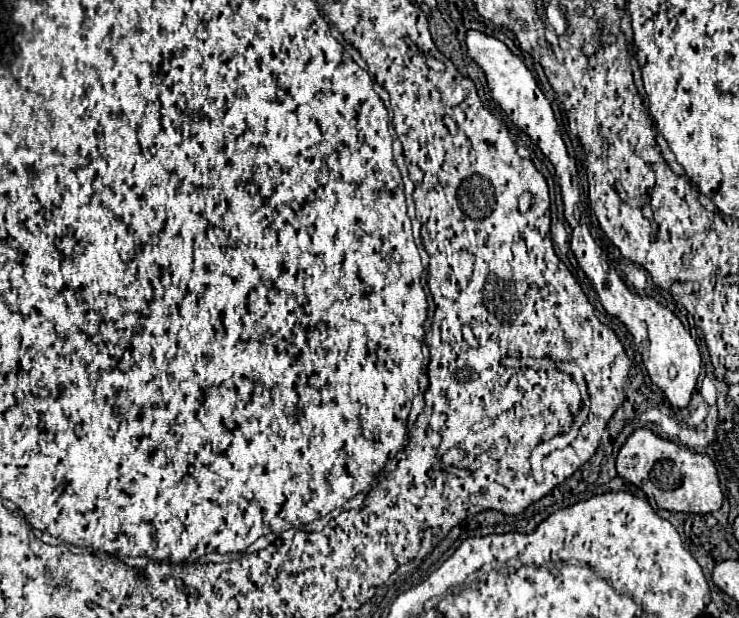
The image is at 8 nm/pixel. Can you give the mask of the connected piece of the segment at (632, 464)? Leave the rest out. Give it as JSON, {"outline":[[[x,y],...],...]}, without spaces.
{"outline":[[[636,429],[622,445],[616,457],[618,475],[656,501],[660,509],[682,513],[712,513],[722,507],[722,489],[714,463],[706,453],[694,453],[676,445],[674,441],[660,439],[650,429]]]}

